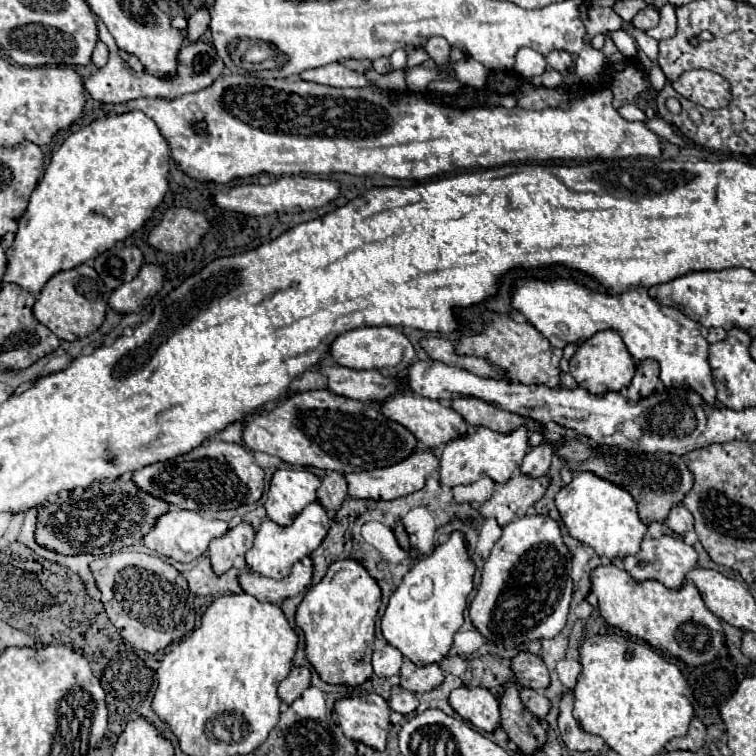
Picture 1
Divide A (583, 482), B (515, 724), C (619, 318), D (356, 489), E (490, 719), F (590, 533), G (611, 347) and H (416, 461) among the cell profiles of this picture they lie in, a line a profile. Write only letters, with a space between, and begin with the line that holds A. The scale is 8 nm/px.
A F
B
C
D H
E
G

